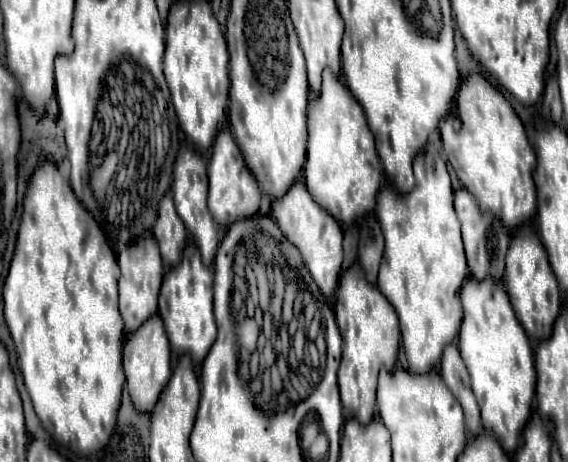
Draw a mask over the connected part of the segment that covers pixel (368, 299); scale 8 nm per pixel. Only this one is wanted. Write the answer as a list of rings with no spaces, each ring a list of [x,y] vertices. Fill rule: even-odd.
[[[353,266],[347,274],[341,276],[335,302],[335,320],[339,324],[343,338],[343,356],[339,368],[341,402],[347,414],[351,414],[351,418],[357,418],[361,424],[369,424],[377,414],[375,408],[377,374],[381,368],[387,368],[391,372],[397,362],[401,340],[397,314],[393,306],[389,306],[387,298],[365,280],[361,268]]]

